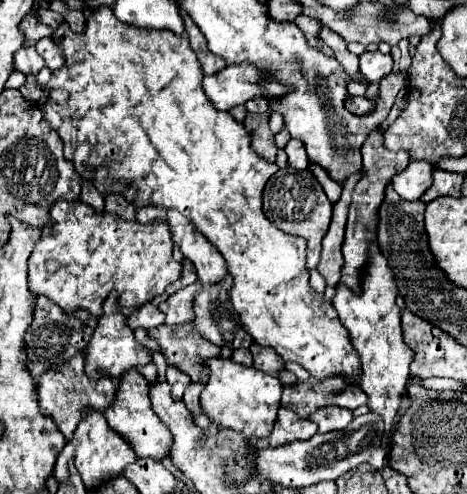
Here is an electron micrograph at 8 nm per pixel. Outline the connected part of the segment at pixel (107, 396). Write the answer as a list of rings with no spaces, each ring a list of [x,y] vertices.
[[[85,350],[77,352],[73,358],[69,358],[69,362],[63,362],[63,364],[47,370],[45,374],[41,374],[39,388],[37,388],[41,412],[55,420],[57,428],[63,432],[63,436],[67,440],[71,440],[73,430],[77,428],[77,422],[81,420],[81,410],[83,408],[105,410],[107,406],[111,406],[111,402],[115,398],[115,390],[117,390],[117,386],[113,384],[109,374],[101,374],[97,380],[91,380],[85,374]]]

